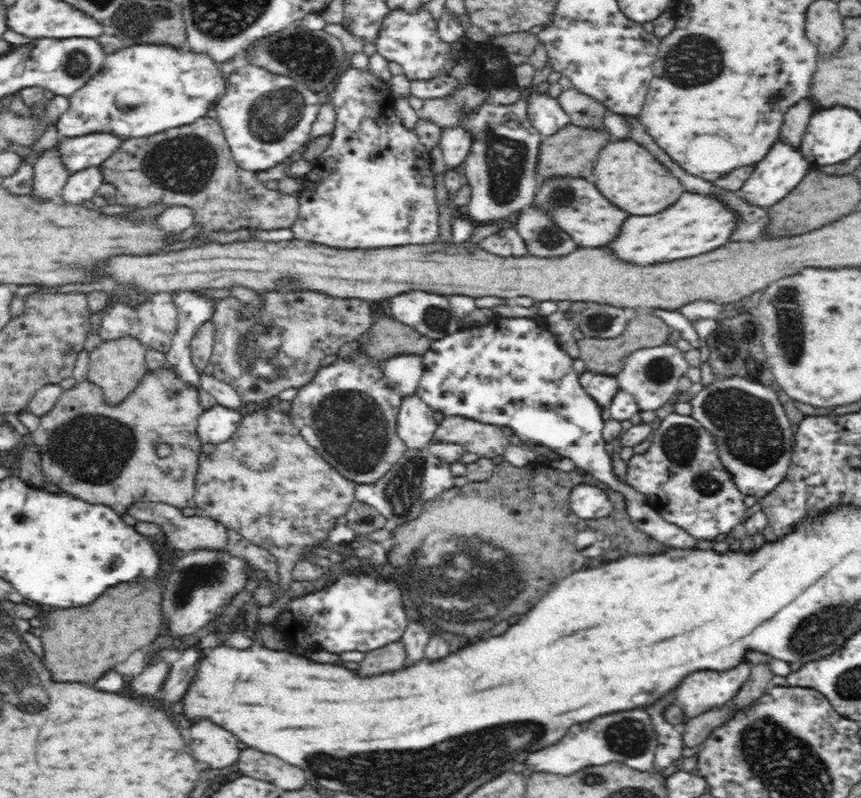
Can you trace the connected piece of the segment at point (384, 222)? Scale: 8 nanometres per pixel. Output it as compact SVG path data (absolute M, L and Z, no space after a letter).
M351 66L340 75L340 80L338 80L338 84L336 84L331 96L330 103L334 107L337 120L328 147L312 162L312 171L306 175L297 196L299 199L299 213L290 228L294 239L324 244L324 246L330 246L330 248L346 248L346 250L356 250L356 248L388 248L388 246L390 248L397 248L404 245L429 245L430 243L436 243L436 240L438 240L438 226L440 226L438 224L440 210L438 210L438 202L434 198L434 188L430 188L432 180L434 180L434 174L432 174L430 166L426 166L422 160L416 158L418 152L414 148L422 146L422 142L418 142L415 131L412 130L410 132L409 128L405 128L398 115L396 115L396 110L393 107L395 99L392 97L388 83L376 78L369 69L362 71Z

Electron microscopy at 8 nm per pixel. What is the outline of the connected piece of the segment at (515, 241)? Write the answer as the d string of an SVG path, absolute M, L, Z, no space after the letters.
M513 225L500 228L497 233L482 239L477 245L482 250L486 250L498 257L522 257L528 255L526 243Z

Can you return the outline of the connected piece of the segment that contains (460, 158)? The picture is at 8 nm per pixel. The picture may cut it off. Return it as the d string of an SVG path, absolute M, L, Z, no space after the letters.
M464 127L444 128L441 130L439 147L446 167L460 169L472 148L472 134Z

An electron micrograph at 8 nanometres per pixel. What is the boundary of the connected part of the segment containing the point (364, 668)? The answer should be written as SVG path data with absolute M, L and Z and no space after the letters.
M401 640L391 642L378 650L365 652L358 670L360 674L386 674L388 670L402 670L405 654L404 643Z

